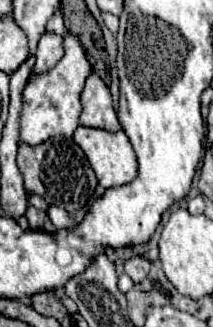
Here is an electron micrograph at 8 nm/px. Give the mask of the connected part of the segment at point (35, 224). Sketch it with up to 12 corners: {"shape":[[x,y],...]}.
{"shape":[[36,207],[26,209],[30,229],[42,229],[46,213]]}

